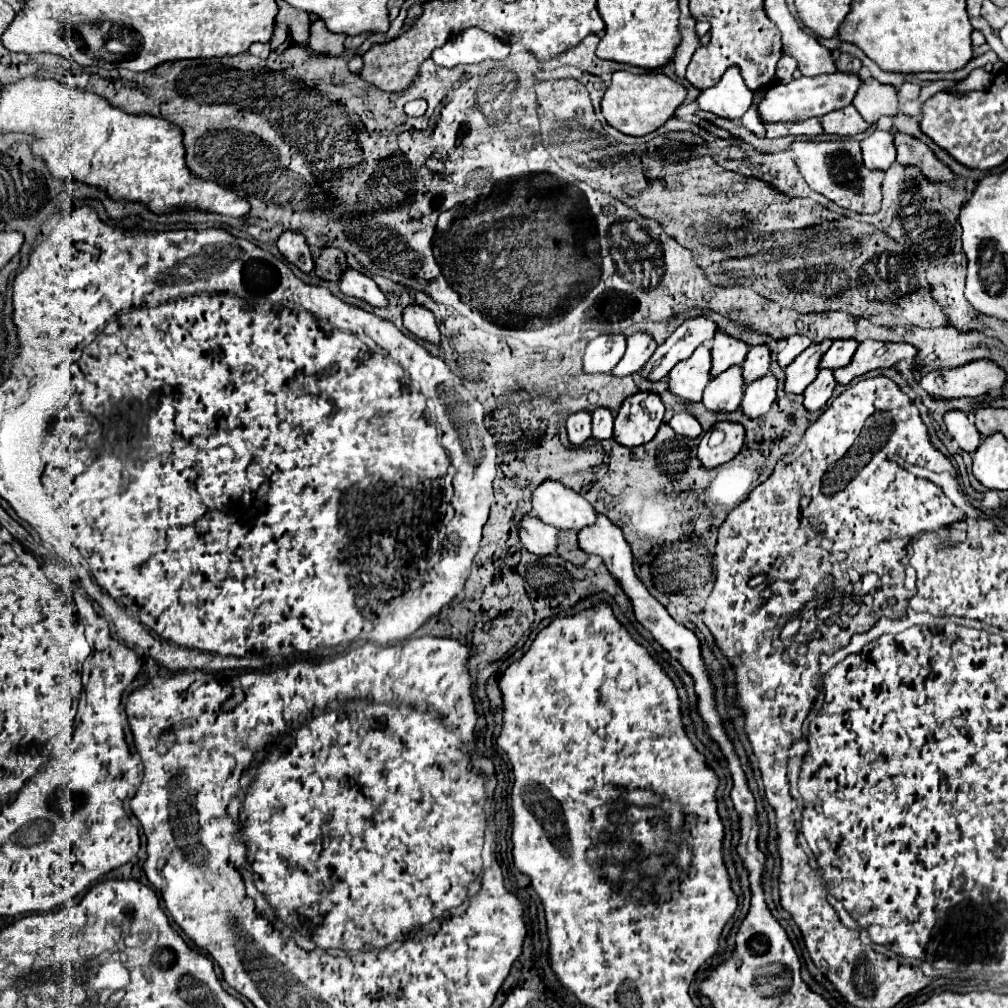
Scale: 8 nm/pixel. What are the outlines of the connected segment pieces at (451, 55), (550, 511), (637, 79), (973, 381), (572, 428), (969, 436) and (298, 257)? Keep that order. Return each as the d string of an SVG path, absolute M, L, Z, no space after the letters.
M468 28L454 36L444 46L432 52L432 60L440 66L454 68L458 64L480 64L484 60L504 60L510 54L510 44L480 28Z
M546 480L532 494L532 514L544 524L558 530L574 530L592 526L596 510L578 492L562 486L560 482Z
M620 70L620 72L614 72L610 86L602 96L600 108L606 122L618 132L628 136L646 136L658 130L660 126L664 126L666 120L674 116L674 110L684 102L684 98L686 98L686 88L664 74L638 76L638 74Z
M976 360L952 370L932 370L920 380L920 386L934 400L978 398L1002 388L1006 372L990 360Z
M588 412L570 414L566 420L566 430L568 430L570 444L576 444L576 446L584 444L584 440L588 440L592 434L592 416Z
M952 410L952 412L946 412L944 422L946 422L948 434L952 436L952 440L958 444L962 452L974 452L980 446L980 432L976 430L968 414Z
M284 232L280 238L278 238L278 250L282 252L282 256L298 266L304 274L310 274L314 270L314 260L312 260L312 252L310 252L310 246L306 242L306 238L302 234L296 234L296 232Z

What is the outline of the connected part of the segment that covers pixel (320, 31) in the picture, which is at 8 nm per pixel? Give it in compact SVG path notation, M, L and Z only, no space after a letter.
M316 20L310 26L310 38L308 38L308 48L314 54L328 54L328 56L338 56L344 52L344 34L334 34L328 32L326 26L322 24L322 20Z

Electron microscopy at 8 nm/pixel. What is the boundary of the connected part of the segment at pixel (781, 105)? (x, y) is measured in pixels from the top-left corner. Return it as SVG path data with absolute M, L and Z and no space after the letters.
M824 74L824 76L802 76L800 80L792 80L788 84L774 84L768 88L758 102L758 116L762 124L774 124L774 122L800 122L812 116L824 116L832 110L840 110L848 104L852 104L852 98L856 90L860 88L860 78L856 74Z

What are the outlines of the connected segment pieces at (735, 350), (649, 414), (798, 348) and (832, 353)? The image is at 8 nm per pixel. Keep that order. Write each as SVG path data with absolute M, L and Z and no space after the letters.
M718 332L714 336L714 346L712 346L712 372L710 372L710 376L716 378L720 372L728 370L730 366L740 366L746 358L748 350L750 348L744 342Z
M634 394L624 400L614 420L614 440L626 448L650 442L664 418L664 404L658 394Z
M790 336L786 340L786 346L782 352L778 352L778 364L780 368L786 368L798 354L802 354L806 348L810 346L810 340L806 340L804 336Z
M834 340L832 346L828 348L828 352L822 356L818 368L824 370L836 370L836 368L844 368L850 360L852 360L852 354L856 352L858 348L858 342L856 340Z

